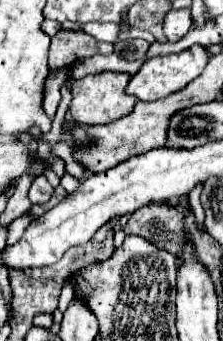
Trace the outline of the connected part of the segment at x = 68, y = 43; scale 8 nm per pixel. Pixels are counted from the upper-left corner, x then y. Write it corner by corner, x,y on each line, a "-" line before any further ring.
60,29
50,43
50,53
48,53
48,69
56,71
60,67
70,67
76,61
90,57
90,55
108,55
110,49
108,45
102,45
94,37
76,31
76,29

